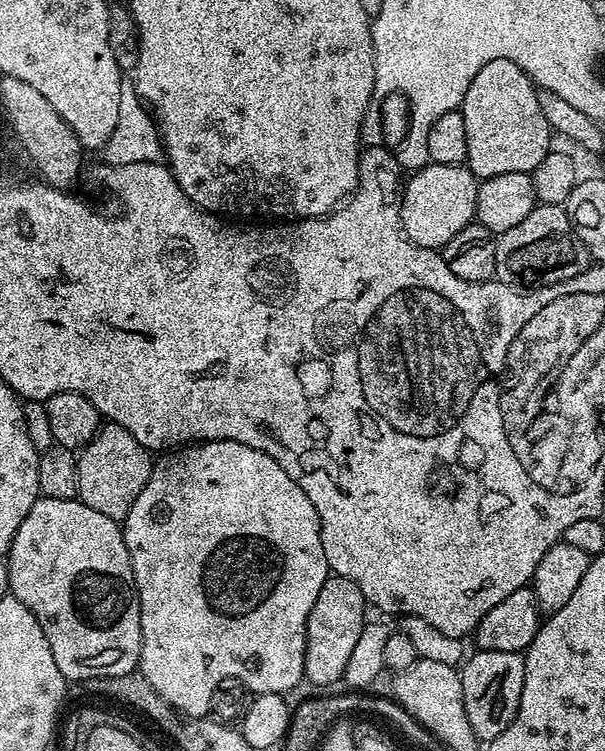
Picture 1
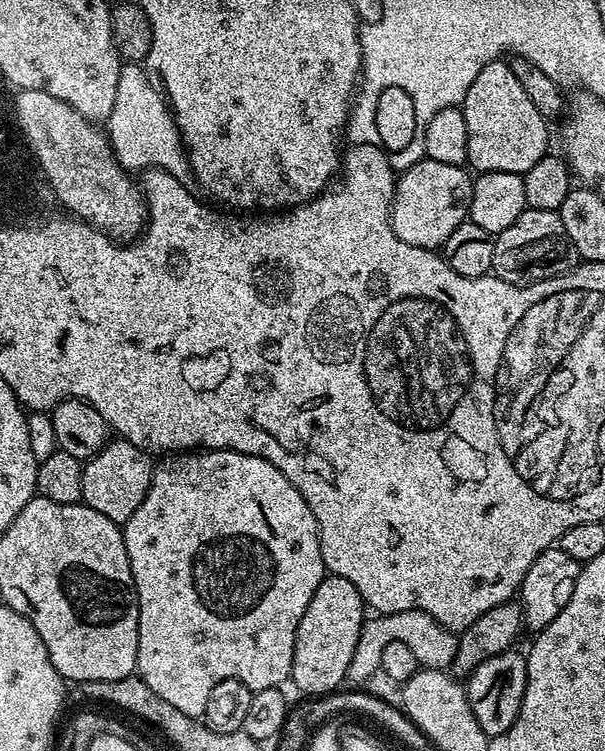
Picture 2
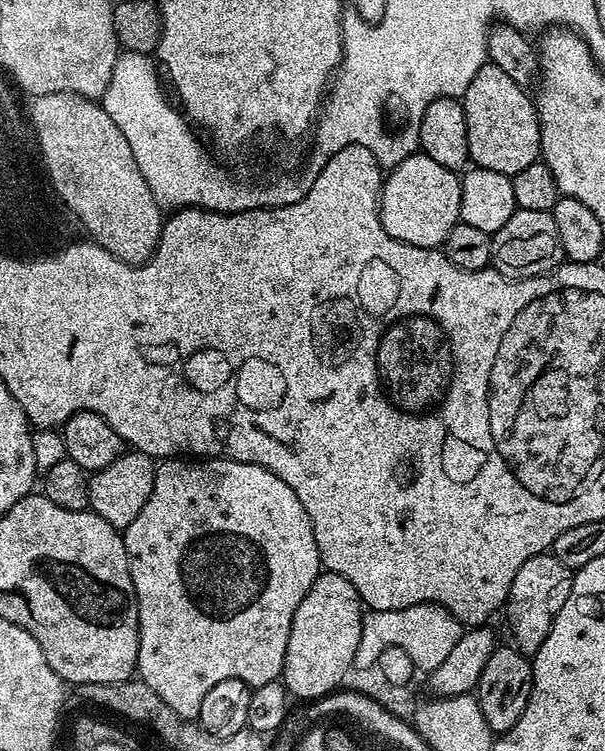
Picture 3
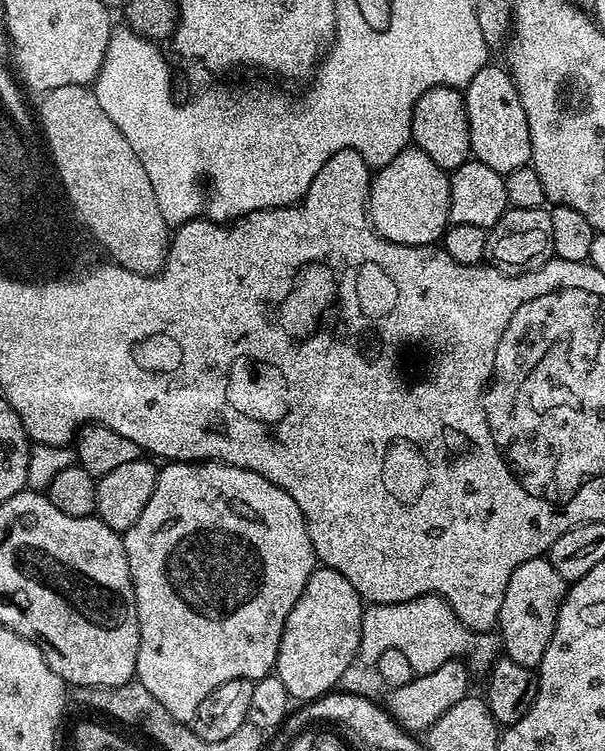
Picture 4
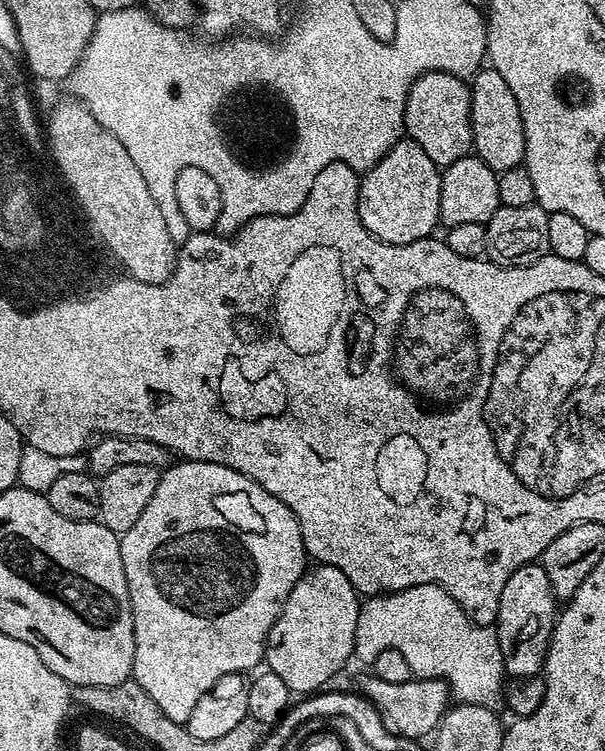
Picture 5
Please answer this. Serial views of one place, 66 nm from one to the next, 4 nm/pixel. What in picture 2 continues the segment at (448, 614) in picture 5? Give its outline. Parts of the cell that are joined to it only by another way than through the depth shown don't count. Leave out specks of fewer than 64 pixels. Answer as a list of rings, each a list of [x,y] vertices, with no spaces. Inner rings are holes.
[[[406,610],[405,612],[389,612],[376,614],[365,619],[362,630],[358,634],[358,646],[354,646],[354,658],[350,658],[350,670],[348,680],[353,685],[360,686],[363,680],[368,680],[372,675],[380,672],[380,655],[382,646],[389,642],[400,640],[406,646],[410,646],[414,658],[418,658],[420,665],[426,668],[451,669],[453,660],[456,659],[457,633],[449,628],[443,628],[430,614],[418,610]]]

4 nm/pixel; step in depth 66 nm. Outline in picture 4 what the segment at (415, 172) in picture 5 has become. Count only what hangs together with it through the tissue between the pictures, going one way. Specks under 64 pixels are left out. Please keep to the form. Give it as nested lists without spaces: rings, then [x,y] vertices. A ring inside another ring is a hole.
[[[403,148],[386,166],[371,177],[366,211],[368,222],[383,240],[406,246],[432,246],[448,227],[449,173],[432,161],[420,148]]]

